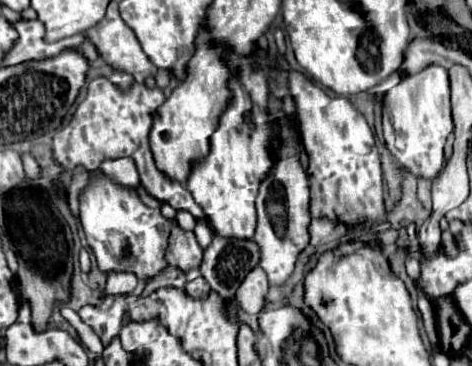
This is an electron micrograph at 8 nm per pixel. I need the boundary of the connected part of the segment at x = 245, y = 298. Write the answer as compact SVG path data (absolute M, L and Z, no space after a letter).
M260 266L252 268L246 278L242 280L242 284L238 286L236 292L236 300L242 306L244 312L248 314L258 314L264 306L264 296L268 290L268 280L264 270L260 270Z

